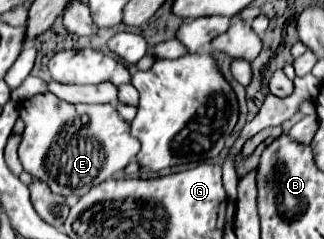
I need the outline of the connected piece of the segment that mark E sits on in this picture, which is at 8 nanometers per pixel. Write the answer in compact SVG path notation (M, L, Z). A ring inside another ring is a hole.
M44 92L20 104L24 134L20 160L26 172L46 182L54 194L82 196L92 186L124 170L136 158L140 142L130 134L130 124L122 120L112 104L68 104L58 96ZM54 146L54 180L46 172L46 160Z

